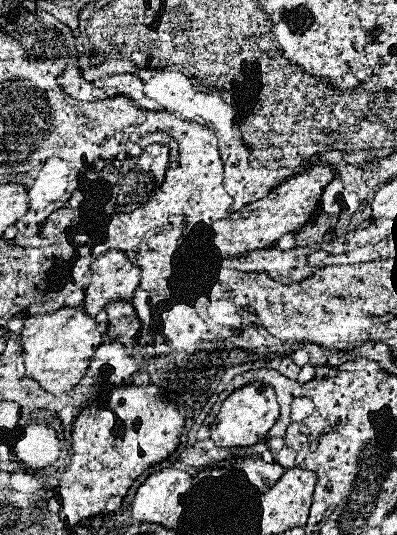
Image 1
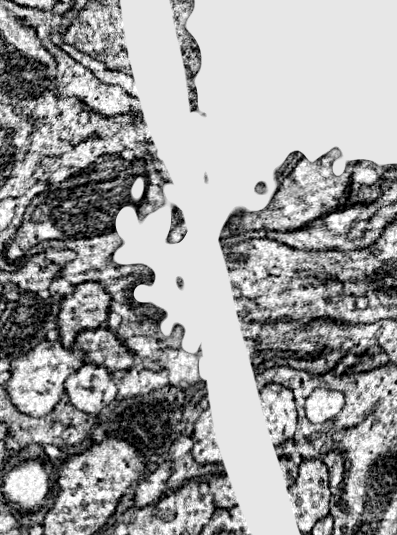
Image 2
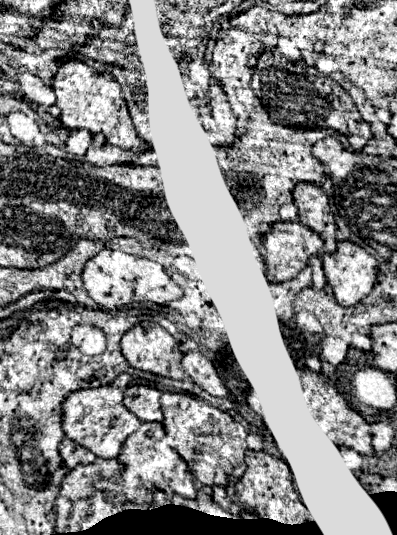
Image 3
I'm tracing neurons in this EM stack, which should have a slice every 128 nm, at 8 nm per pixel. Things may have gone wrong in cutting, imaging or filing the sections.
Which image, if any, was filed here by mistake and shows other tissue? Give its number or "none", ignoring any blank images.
none

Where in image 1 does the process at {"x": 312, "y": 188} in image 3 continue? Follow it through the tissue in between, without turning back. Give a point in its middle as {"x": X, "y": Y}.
{"x": 114, "y": 278}

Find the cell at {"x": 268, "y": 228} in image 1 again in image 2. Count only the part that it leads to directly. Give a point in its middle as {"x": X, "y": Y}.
{"x": 318, "y": 186}

